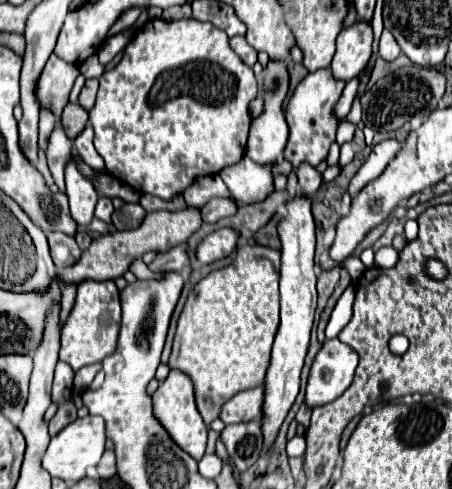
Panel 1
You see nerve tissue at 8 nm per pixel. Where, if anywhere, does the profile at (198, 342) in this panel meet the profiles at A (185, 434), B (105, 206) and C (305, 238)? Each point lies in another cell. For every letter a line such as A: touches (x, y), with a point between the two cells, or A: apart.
A: touches (194, 393)
B: apart
C: touches (278, 316)

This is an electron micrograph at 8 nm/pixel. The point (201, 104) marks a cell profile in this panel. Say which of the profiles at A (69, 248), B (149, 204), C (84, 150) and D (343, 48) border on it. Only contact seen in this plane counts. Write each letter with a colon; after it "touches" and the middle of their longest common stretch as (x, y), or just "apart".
A: apart
B: touches (156, 196)
C: touches (95, 146)
D: apart

